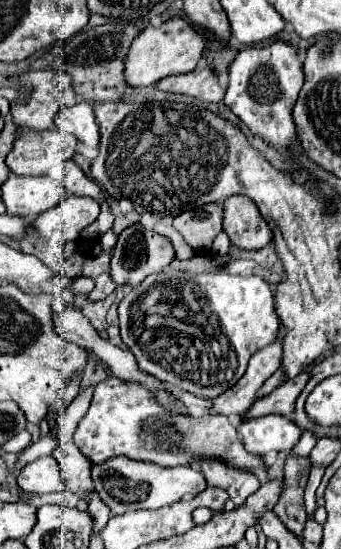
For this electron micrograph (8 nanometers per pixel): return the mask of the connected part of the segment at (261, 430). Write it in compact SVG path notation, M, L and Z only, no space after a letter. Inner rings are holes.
M263 415L263 417L247 419L247 421L241 417L241 421L237 423L237 435L243 439L247 451L265 455L269 451L291 451L301 437L301 429L283 415Z

